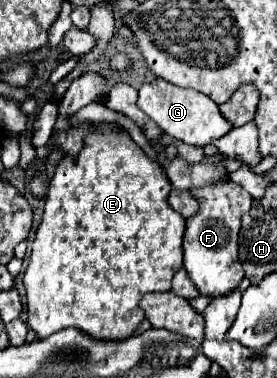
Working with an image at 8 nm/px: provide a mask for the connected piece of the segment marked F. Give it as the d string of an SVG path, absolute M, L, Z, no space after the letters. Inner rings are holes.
M222 180L202 188L190 188L190 194L198 202L198 212L186 220L184 232L184 268L200 294L222 296L236 290L244 278L242 264L238 260L238 232L240 216L250 210L252 196L236 182Z

